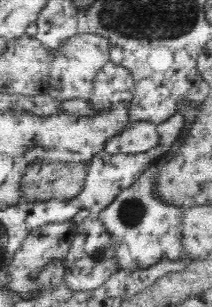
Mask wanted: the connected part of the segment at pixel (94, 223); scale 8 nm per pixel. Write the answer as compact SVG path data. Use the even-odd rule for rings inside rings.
M91 215L82 223L75 224L75 232L72 233L71 248L67 252L64 267L66 268L64 283L73 291L93 291L103 285L111 275L120 271L119 264L115 260L115 241L107 233L107 228L99 219Z

